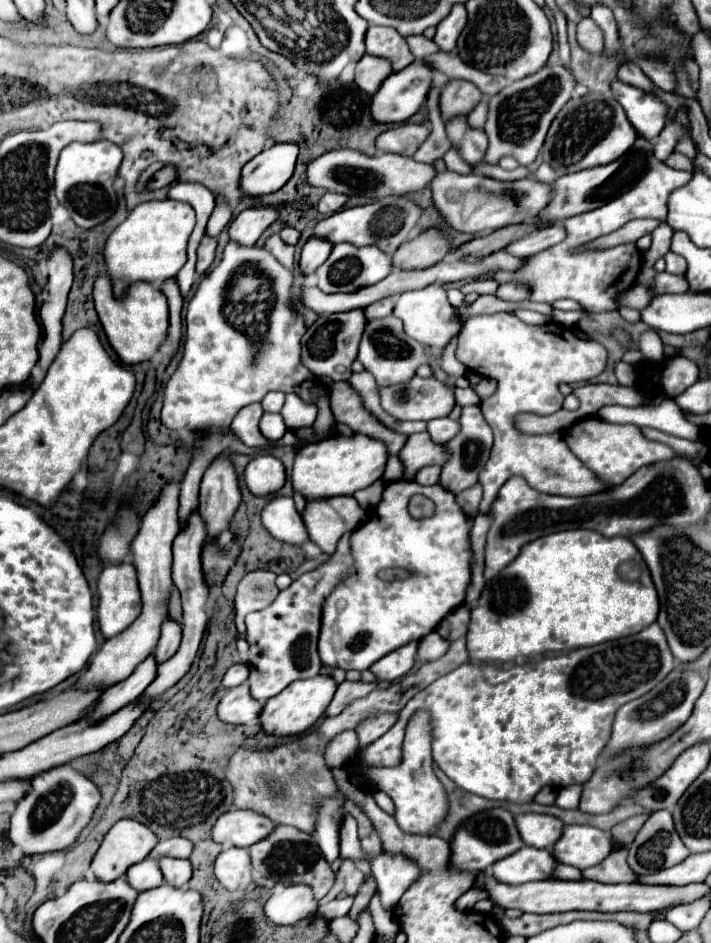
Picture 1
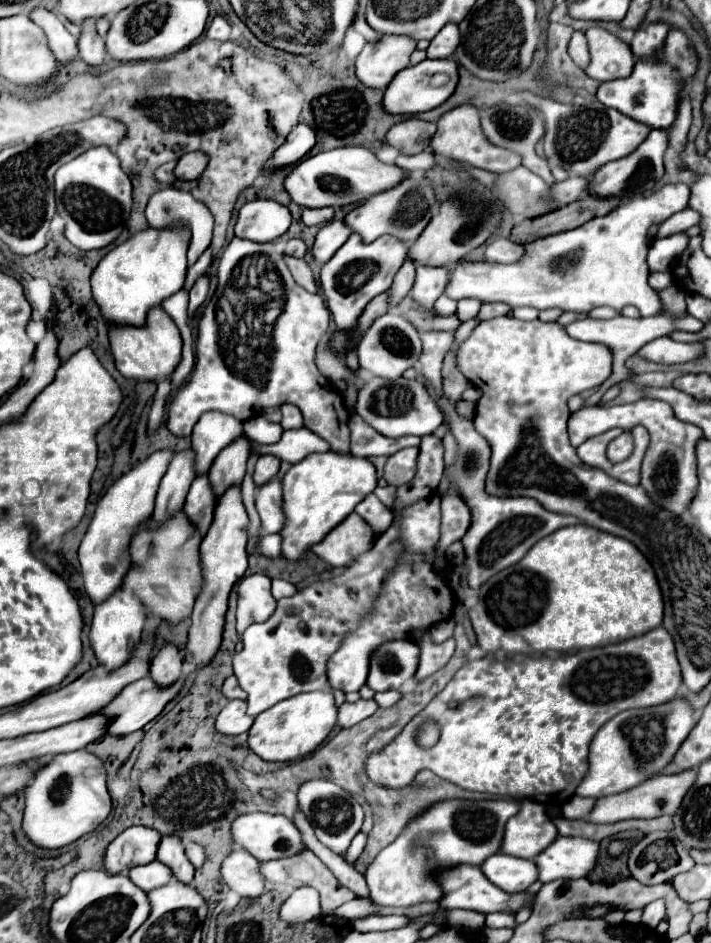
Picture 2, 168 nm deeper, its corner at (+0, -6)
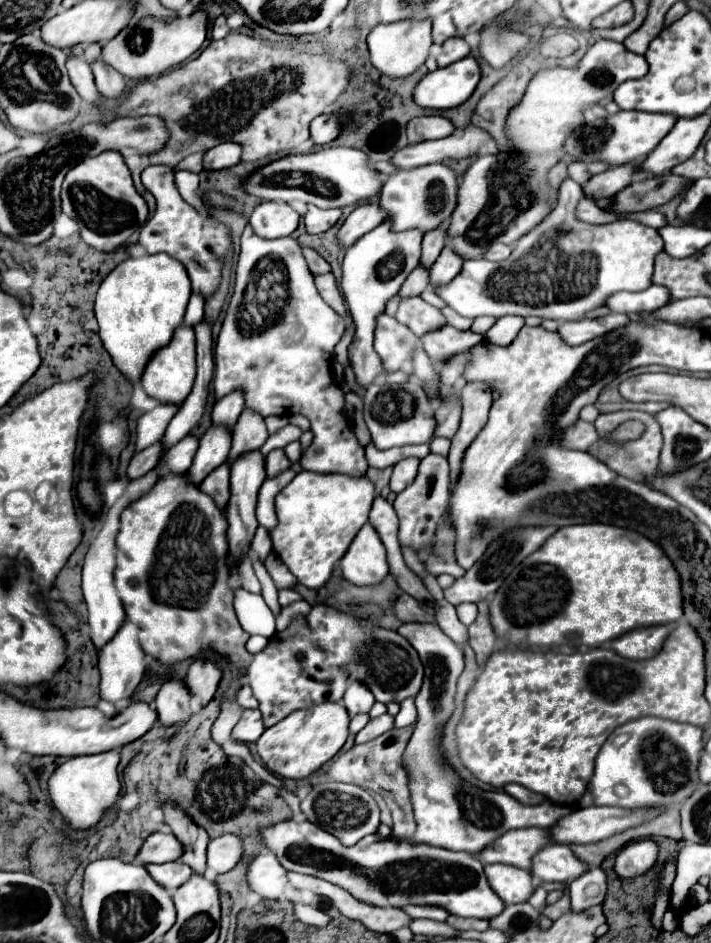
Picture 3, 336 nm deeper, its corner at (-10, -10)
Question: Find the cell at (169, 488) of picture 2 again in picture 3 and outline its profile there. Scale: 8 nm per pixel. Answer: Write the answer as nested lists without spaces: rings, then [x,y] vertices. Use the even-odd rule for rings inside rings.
[[[211,426],[199,440],[199,450],[193,458],[191,468],[187,470],[187,478],[195,486],[199,486],[207,474],[211,474],[217,466],[221,466],[227,460],[229,448],[231,448],[231,434],[223,426]]]

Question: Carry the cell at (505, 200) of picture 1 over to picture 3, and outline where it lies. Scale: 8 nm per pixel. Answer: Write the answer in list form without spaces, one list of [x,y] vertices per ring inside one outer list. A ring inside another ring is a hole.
[[[625,164],[625,166],[617,166],[617,168],[609,168],[601,174],[591,176],[585,184],[583,184],[583,194],[587,198],[593,200],[601,200],[601,198],[613,198],[621,188],[629,186],[633,176],[635,176],[635,166]]]

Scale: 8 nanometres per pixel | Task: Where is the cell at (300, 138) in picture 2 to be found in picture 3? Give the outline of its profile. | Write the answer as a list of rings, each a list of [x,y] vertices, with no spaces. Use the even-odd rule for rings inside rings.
[[[329,114],[317,116],[309,126],[311,144],[315,144],[315,146],[329,144],[331,140],[337,138],[337,128],[339,128],[339,124],[337,124],[337,120],[333,120],[333,116],[329,116]]]

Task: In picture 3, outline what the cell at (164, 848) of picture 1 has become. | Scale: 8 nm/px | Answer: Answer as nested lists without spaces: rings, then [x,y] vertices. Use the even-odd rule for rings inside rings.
[[[233,834],[219,836],[211,840],[207,846],[207,868],[215,874],[223,874],[241,860],[241,854],[243,854],[243,848],[241,848],[239,836],[233,836]]]

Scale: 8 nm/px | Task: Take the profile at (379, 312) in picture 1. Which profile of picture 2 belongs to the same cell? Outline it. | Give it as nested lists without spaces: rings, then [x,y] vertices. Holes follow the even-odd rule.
[[[407,258],[403,262],[403,266],[399,268],[399,272],[395,276],[395,282],[393,282],[391,290],[389,290],[389,296],[391,296],[389,298],[389,306],[391,308],[395,308],[409,294],[409,290],[413,286],[413,280],[415,280],[415,262]]]

